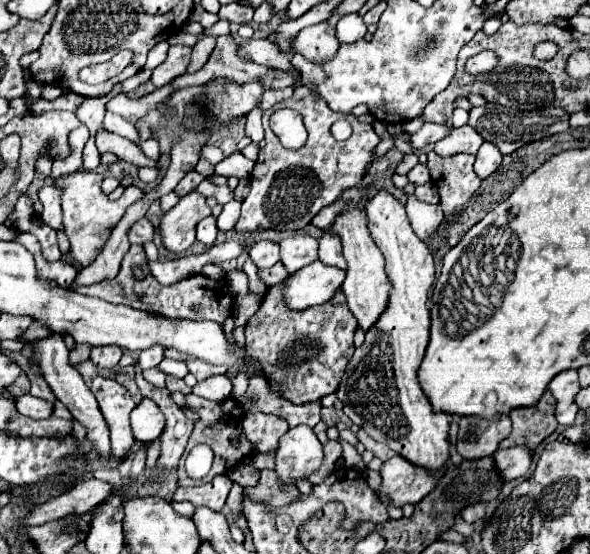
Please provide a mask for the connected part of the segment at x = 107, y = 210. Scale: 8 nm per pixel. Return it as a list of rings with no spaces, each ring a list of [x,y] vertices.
[[[78,170],[66,178],[54,180],[54,186],[62,190],[60,206],[62,206],[62,216],[64,216],[64,232],[70,240],[70,252],[68,252],[68,256],[64,256],[64,262],[68,262],[68,264],[72,264],[72,262],[80,262],[82,266],[92,264],[96,260],[96,256],[100,254],[102,246],[106,244],[106,240],[110,238],[112,228],[124,216],[126,208],[130,204],[134,204],[136,200],[140,200],[144,194],[140,188],[130,186],[124,190],[120,200],[110,202],[108,196],[100,190],[100,182],[102,182],[100,174],[88,172],[88,170]]]

